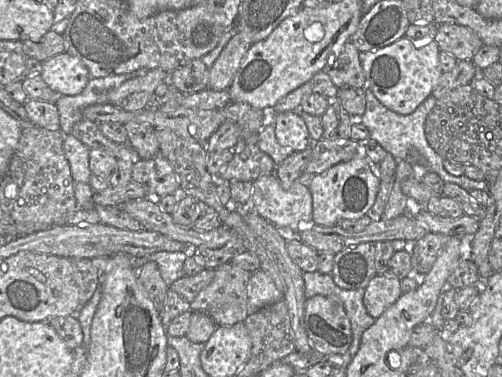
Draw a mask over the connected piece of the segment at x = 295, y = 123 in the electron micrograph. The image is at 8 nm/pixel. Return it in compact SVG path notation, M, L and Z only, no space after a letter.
M296 111L274 114L276 139L281 146L294 152L304 151L311 145L311 139L305 121Z

